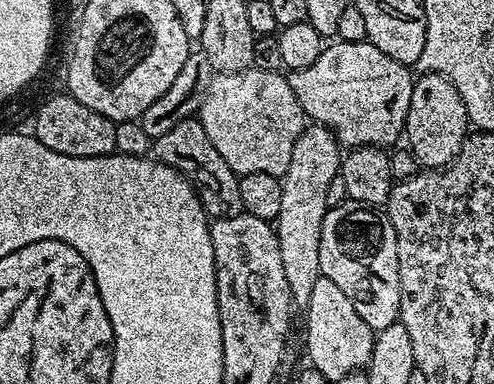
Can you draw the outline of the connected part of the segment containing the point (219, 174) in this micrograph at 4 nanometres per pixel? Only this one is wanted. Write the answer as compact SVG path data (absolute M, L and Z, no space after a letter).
M196 117L181 119L168 133L164 133L159 139L153 140L152 155L159 163L176 169L181 175L185 175L190 186L198 192L198 202L201 210L211 220L227 219L243 214L240 201L239 175L234 172L216 153L212 141L208 141L208 133L204 133L204 125Z

